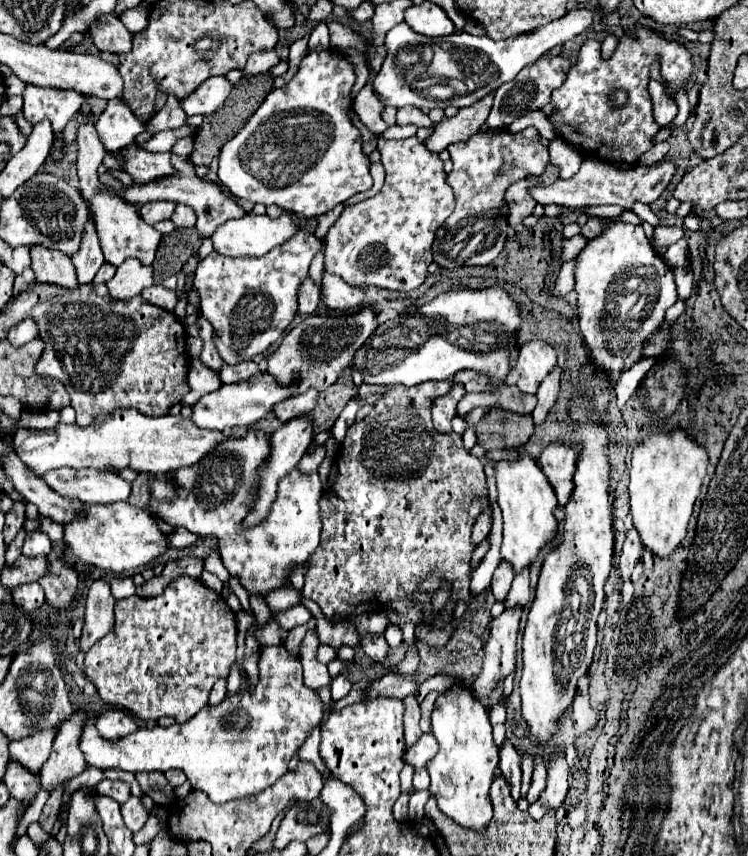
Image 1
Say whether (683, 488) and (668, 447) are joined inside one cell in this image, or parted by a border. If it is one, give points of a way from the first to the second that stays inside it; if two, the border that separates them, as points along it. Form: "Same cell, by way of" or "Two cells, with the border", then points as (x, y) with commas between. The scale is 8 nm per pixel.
Same cell, by way of (677, 477)

